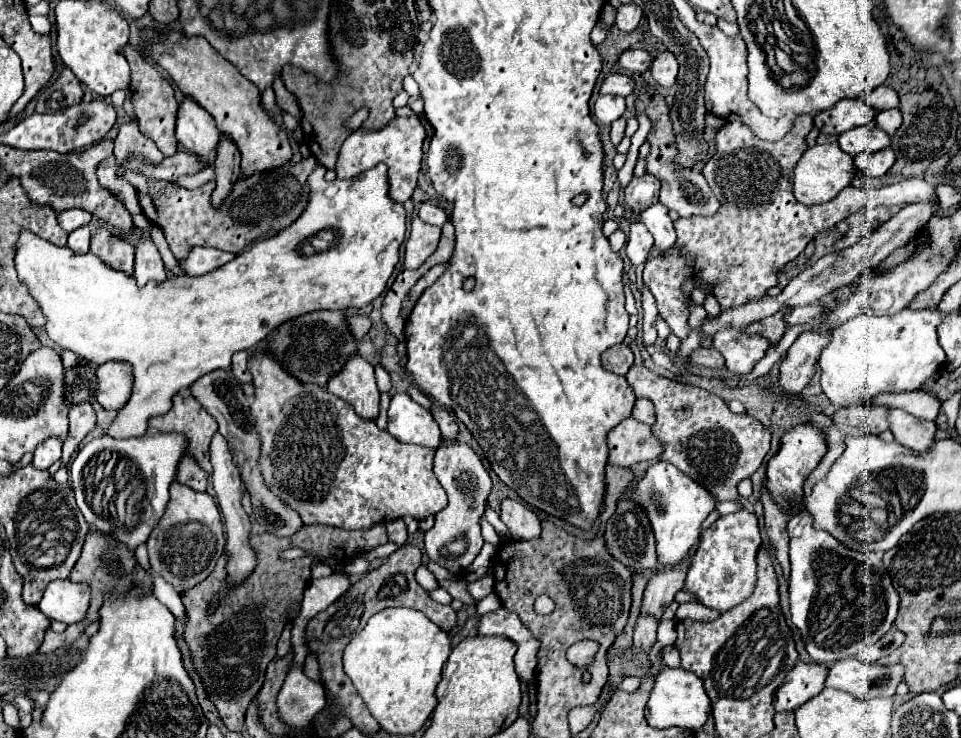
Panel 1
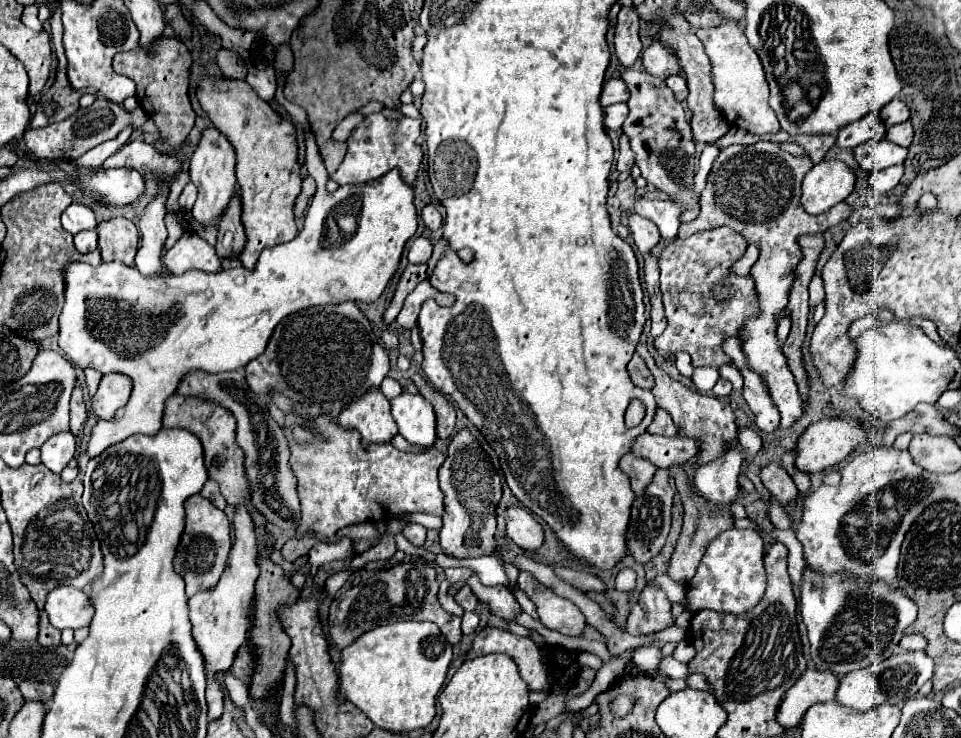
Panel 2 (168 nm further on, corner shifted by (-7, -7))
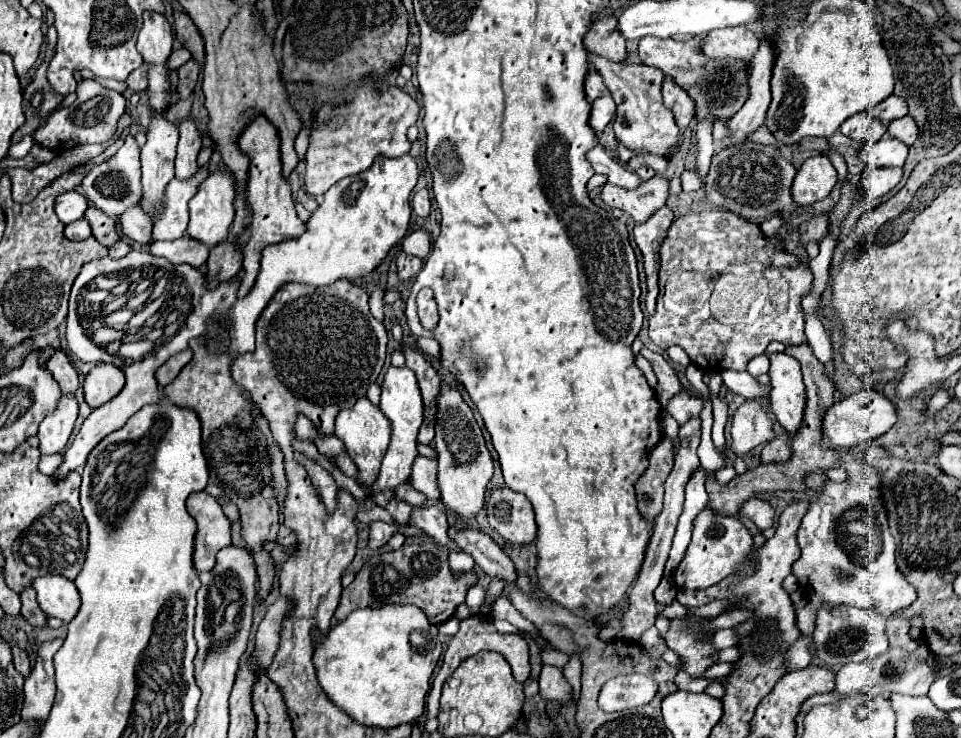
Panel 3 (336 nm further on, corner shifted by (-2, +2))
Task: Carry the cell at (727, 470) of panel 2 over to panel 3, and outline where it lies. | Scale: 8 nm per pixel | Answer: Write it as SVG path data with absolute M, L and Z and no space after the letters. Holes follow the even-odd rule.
M745 400L737 408L733 422L737 424L731 426L733 436L731 450L735 450L737 454L745 454L755 446L769 442L777 436L773 432L773 418L765 412L765 408L757 400Z

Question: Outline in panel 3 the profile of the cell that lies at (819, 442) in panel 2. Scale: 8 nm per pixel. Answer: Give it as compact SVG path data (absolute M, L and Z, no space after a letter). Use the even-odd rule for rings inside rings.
M865 388L853 396L843 398L841 402L833 404L823 420L821 432L825 434L823 446L829 448L853 448L863 442L871 442L879 436L883 436L891 426L897 422L897 408L895 404L879 390L875 388Z

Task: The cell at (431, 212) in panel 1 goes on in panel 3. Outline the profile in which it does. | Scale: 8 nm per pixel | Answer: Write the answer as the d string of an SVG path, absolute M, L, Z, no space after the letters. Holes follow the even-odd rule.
M427 188L419 190L419 192L413 196L411 204L413 204L413 212L415 212L419 218L427 218L429 212L431 212L431 196L429 196L429 190L427 190Z

